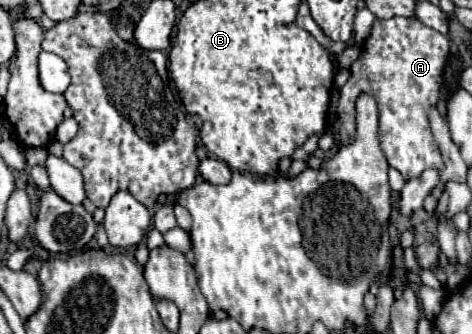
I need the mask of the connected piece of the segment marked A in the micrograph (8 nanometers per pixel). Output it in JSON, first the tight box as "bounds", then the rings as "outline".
{"bounds":[338,19,450,181],"outline":[[[376,19],[360,57],[350,67],[350,79],[340,91],[338,101],[338,145],[352,143],[356,131],[354,103],[360,93],[370,93],[378,101],[380,146],[388,165],[398,169],[408,181],[418,177],[426,167],[444,169],[438,145],[430,131],[428,113],[436,107],[443,86],[443,71],[450,49],[446,35],[422,25],[418,19]]]}

